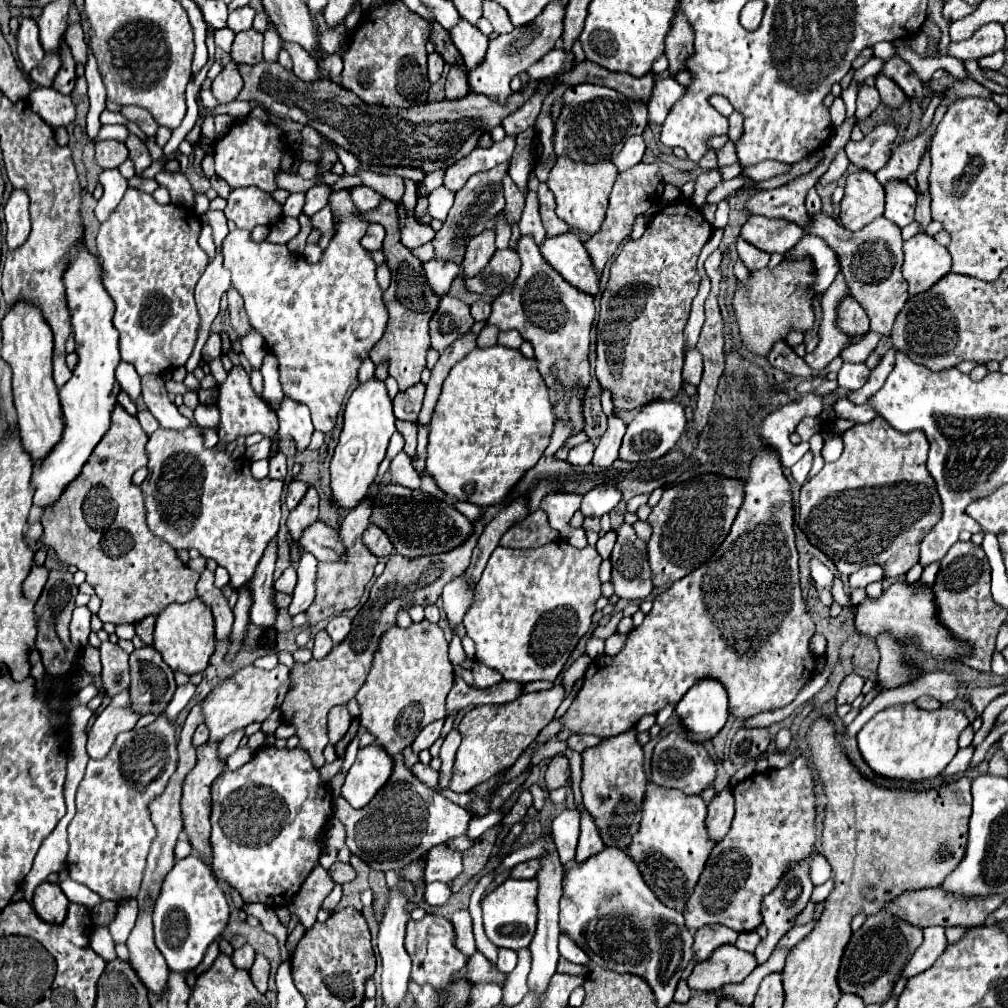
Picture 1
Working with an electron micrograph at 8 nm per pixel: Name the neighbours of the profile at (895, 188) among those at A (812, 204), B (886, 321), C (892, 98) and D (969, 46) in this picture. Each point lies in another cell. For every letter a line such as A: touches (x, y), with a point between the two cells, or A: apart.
A: apart
B: touches (893, 221)
C: apart
D: apart

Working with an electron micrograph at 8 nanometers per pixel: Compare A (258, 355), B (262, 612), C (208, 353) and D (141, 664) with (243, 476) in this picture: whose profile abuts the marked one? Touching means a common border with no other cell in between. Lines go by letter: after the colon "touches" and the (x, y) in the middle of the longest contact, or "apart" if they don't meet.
A: apart
B: touches (260, 557)
C: apart
D: apart

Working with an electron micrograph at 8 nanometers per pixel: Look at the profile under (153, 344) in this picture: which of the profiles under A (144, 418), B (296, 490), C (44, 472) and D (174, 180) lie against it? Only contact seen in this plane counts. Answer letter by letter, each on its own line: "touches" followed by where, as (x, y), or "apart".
A: apart
B: apart
C: touches (113, 303)
D: touches (182, 205)

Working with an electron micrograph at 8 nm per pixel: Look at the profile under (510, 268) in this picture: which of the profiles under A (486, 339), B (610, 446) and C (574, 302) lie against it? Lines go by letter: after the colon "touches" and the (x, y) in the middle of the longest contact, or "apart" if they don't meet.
A: apart
B: apart
C: touches (516, 277)

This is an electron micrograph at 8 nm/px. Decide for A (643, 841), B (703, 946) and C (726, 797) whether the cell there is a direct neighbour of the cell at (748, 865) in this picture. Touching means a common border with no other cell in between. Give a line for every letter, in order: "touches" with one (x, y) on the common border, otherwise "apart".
A: touches (698, 877)
B: touches (719, 923)
C: touches (733, 816)

